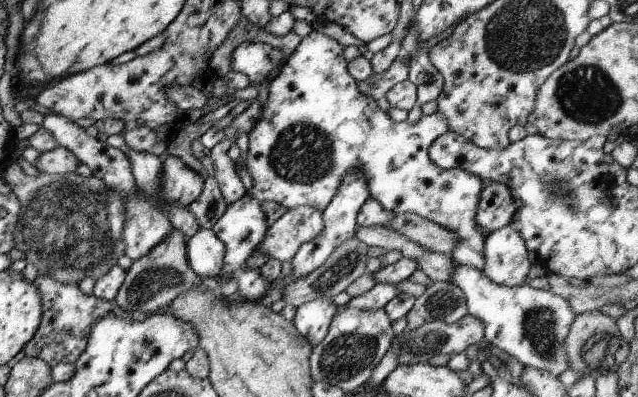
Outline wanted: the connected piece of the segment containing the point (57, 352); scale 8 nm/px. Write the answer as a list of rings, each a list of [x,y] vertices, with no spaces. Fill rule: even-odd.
[[[48,275],[36,276],[33,280],[34,287],[38,289],[40,295],[40,307],[42,307],[42,317],[34,332],[34,335],[22,347],[22,355],[26,357],[38,358],[44,361],[48,367],[53,367],[58,363],[74,363],[86,347],[88,337],[92,327],[102,319],[106,313],[112,313],[111,303],[94,297],[94,294],[84,295],[76,283],[58,283]]]

